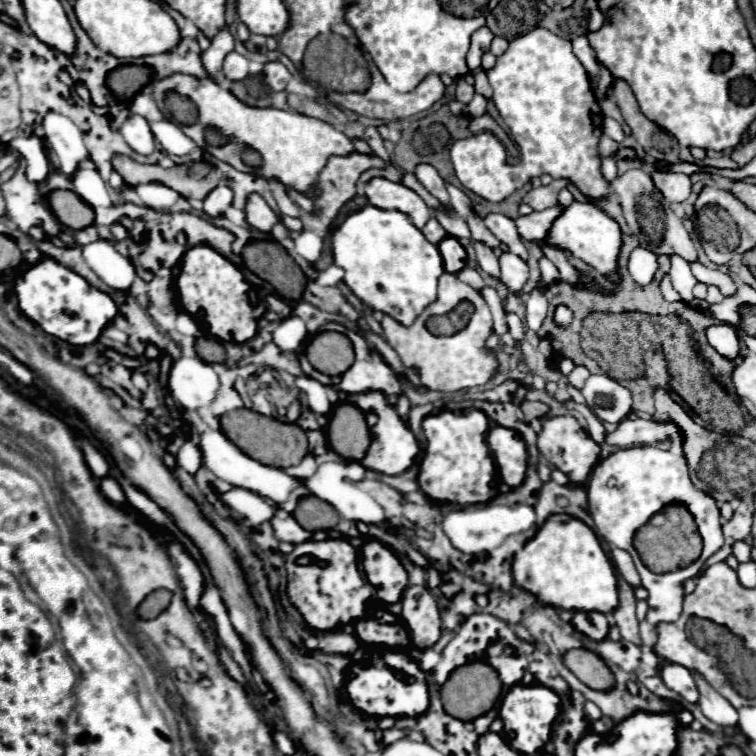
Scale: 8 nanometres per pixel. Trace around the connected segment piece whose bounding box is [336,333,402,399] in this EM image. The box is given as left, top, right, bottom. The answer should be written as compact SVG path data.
M352 333L352 337L354 337L356 361L344 375L340 375L340 383L336 385L336 389L344 393L380 391L386 397L396 399L402 393L398 375L370 345L364 345L362 335Z

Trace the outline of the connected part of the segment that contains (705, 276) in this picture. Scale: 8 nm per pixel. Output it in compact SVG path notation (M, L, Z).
M690 263L690 265L692 265L692 273L694 273L694 277L696 277L700 283L718 287L720 293L722 293L724 297L734 295L734 291L738 289L738 285L732 281L730 275L726 275L726 273L718 271L718 269L708 269L708 267L704 267L702 263Z

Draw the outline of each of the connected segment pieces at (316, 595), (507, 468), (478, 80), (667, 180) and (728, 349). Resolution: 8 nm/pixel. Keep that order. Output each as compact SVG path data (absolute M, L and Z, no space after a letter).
M346 539L304 541L296 545L284 561L288 573L288 601L300 611L308 627L316 631L334 631L364 613L366 603L372 597L372 589L364 581L360 569L356 569L358 553Z
M492 425L486 435L486 445L494 457L500 479L508 487L518 487L524 481L528 453L522 437L506 427Z
M480 71L480 73L476 73L476 75L474 75L474 89L476 89L476 93L484 95L486 99L490 99L490 97L492 97L490 83L488 83L488 79L486 79L486 73L484 73L484 71Z
M654 173L654 185L668 203L682 203L690 195L690 177L682 173Z
M728 323L708 327L706 329L706 339L726 359L736 359L736 355L740 353L738 331L736 331L736 327L730 327Z

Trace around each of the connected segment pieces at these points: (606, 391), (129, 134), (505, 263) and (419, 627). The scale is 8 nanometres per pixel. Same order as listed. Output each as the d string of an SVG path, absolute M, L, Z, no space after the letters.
M590 375L582 395L602 423L618 423L632 411L630 391L606 375Z
M130 115L122 127L120 133L124 141L140 155L150 155L154 151L154 135L150 131L150 125L144 117L140 115Z
M502 253L498 257L498 261L500 261L500 269L502 269L502 275L500 275L502 283L512 293L518 293L524 287L524 283L528 281L528 277L530 277L530 269L528 269L526 261L522 261L514 253Z
M424 585L406 587L402 595L402 613L416 649L428 649L440 639L440 613L436 599Z

